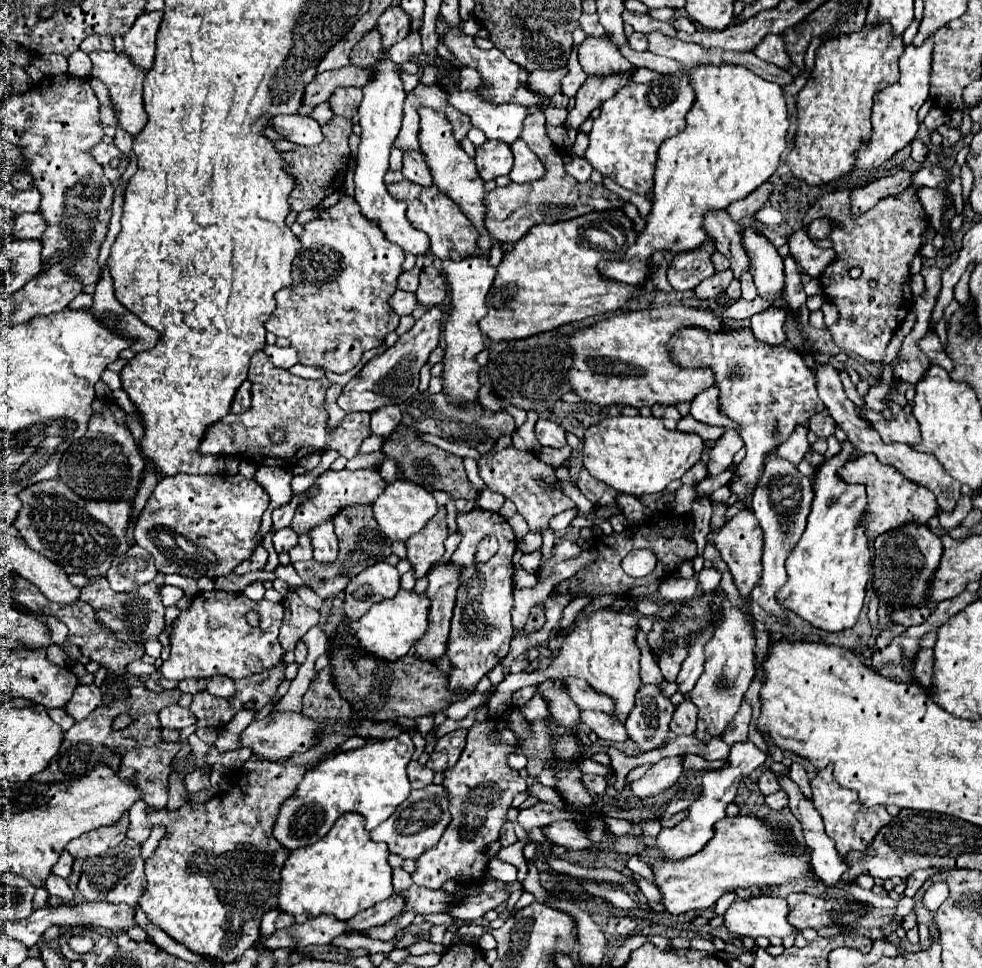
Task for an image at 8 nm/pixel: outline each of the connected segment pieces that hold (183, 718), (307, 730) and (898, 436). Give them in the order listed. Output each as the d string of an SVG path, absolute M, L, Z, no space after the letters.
M178 704L162 708L162 712L158 716L160 716L162 728L174 728L174 730L182 730L182 728L192 726L196 722L194 714L188 708L182 708Z
M284 712L274 722L256 720L242 732L242 746L250 746L260 758L286 760L294 752L306 752L316 742L316 722L302 718L302 714Z
M890 402L890 408L894 412L892 420L886 420L874 412L866 412L864 416L872 422L874 430L882 436L885 443L898 442L909 446L919 444L921 435L916 418L912 414L906 414L904 408L898 406L896 402Z

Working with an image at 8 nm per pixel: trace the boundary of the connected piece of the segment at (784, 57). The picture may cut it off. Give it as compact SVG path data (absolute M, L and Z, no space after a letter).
M768 34L768 36L756 46L754 54L756 54L758 58L766 60L766 62L772 62L772 64L780 66L780 68L792 68L792 66L794 66L792 60L790 60L790 56L788 56L788 52L786 52L786 42L784 42L784 38L778 36L778 34Z

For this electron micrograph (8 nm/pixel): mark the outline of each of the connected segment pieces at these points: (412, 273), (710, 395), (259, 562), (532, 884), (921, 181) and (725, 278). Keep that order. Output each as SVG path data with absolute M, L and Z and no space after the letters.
M414 266L412 270L404 272L400 278L398 278L398 288L400 290L406 290L406 292L416 292L418 290L418 278L420 278L420 268Z
M710 386L708 390L702 390L700 394L694 396L694 400L690 402L690 416L694 416L696 420L700 420L704 424L724 426L724 428L734 428L734 430L738 428L738 426L734 426L734 422L730 422L730 418L720 414L716 386Z
M258 546L258 554L254 554L254 558L248 558L246 562L242 562L242 566L238 566L234 570L234 574L246 574L252 570L262 570L266 566L266 560L268 560L268 552L262 546Z
M528 862L528 868L530 868L530 872L528 872L526 880L524 880L524 890L532 892L538 902L544 902L544 900L546 900L546 892L544 892L544 888L540 886L540 876L538 876L540 872L538 872L538 868L534 866L534 862Z
M920 168L918 172L914 172L912 176L912 184L918 184L918 186L938 186L940 182L952 182L952 178L948 178L948 172L944 168Z
M724 270L724 272L716 272L716 274L712 274L710 278L706 278L706 280L702 280L696 288L694 288L694 294L696 294L696 298L700 298L700 300L710 300L710 298L718 298L724 290L726 290L726 286L732 282L732 274L730 274L730 270Z

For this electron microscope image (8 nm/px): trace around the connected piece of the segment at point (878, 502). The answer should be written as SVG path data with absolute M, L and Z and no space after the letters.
M862 454L852 462L846 462L844 468L840 468L840 478L848 484L866 484L868 492L868 512L866 512L866 536L876 538L880 534L886 534L894 528L900 528L904 524L916 522L926 524L928 518L936 516L940 512L940 506L936 502L936 496L916 482L910 482L904 478L902 472L898 472L894 466L882 464L874 454Z

